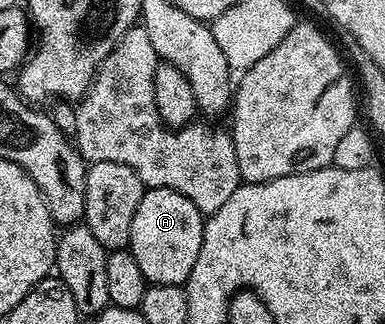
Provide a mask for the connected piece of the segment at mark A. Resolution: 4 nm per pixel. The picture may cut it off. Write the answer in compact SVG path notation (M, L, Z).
M146 189L140 199L140 207L136 207L136 215L132 215L132 235L130 236L130 254L136 259L140 271L144 271L144 279L151 285L185 286L192 266L196 263L196 255L200 255L200 243L204 235L204 215L180 191L175 189Z

